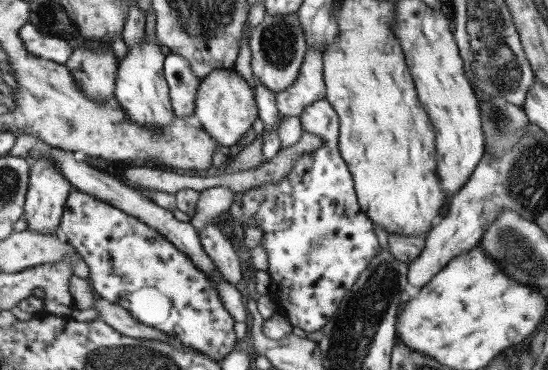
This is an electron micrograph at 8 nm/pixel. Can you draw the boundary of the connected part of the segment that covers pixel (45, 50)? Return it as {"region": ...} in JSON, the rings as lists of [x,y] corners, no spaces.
{"region":[[[27,22],[21,29],[20,35],[25,47],[33,54],[57,63],[66,64],[74,47],[62,35],[51,35],[44,29]]]}

